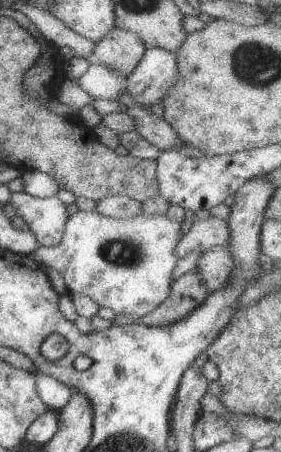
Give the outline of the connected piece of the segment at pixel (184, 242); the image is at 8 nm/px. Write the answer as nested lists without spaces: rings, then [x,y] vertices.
[[[208,217],[206,220],[198,220],[191,224],[188,232],[183,234],[176,246],[174,246],[174,254],[177,259],[181,259],[188,252],[192,252],[200,248],[204,252],[211,246],[227,246],[229,239],[229,228],[227,220],[218,219],[216,217]]]

